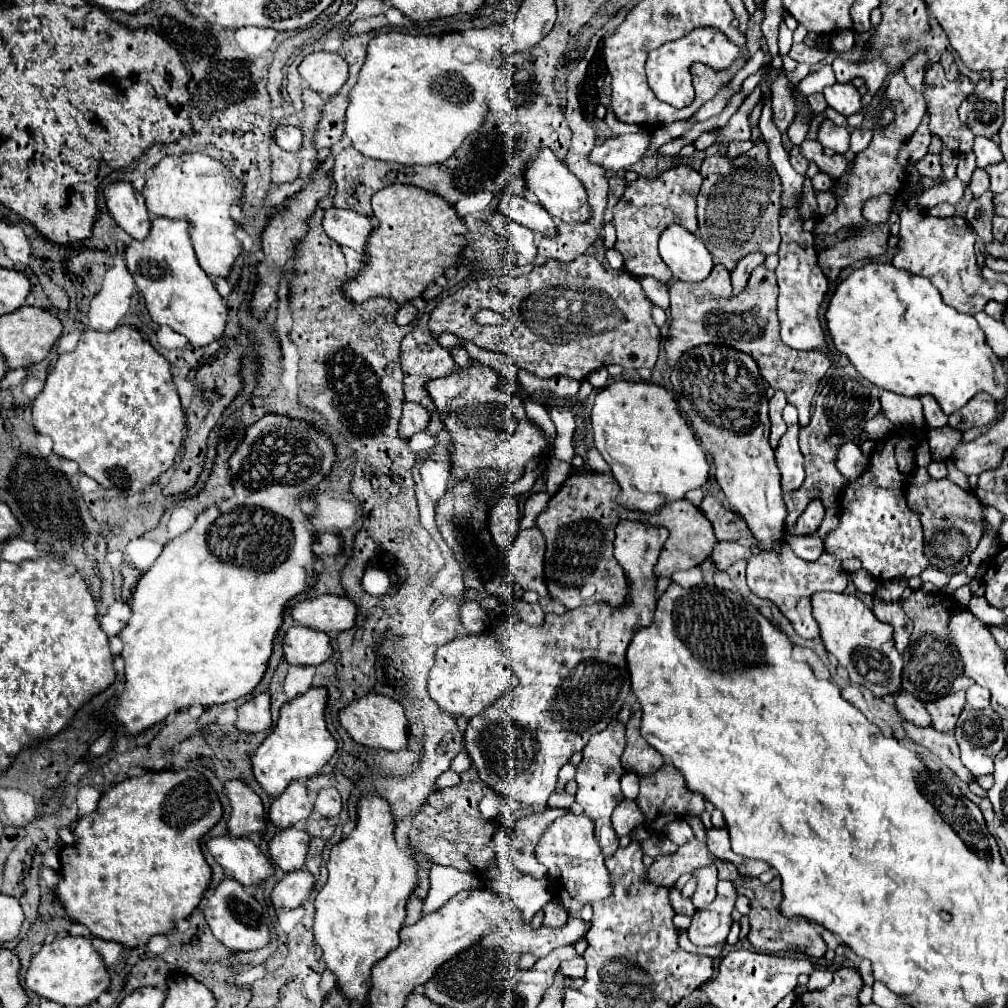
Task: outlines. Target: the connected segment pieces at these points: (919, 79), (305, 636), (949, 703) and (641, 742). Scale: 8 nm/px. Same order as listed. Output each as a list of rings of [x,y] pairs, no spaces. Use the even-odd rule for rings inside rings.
[[[919,51],[917,55],[911,57],[911,61],[905,61],[901,67],[901,71],[905,73],[905,81],[909,81],[909,85],[913,85],[913,89],[917,89],[917,91],[923,89],[925,63],[927,63],[927,53]]]
[[[293,625],[285,633],[281,649],[289,665],[319,665],[331,657],[331,639],[323,631]]]
[[[959,691],[959,693],[953,693],[953,695],[927,703],[927,711],[933,719],[933,727],[943,733],[955,729],[957,717],[961,715],[963,707],[965,707],[965,691]]]
[[[637,709],[631,721],[627,723],[627,745],[625,745],[621,761],[627,773],[651,775],[663,765],[663,755],[641,737],[639,725],[641,725],[641,711]]]

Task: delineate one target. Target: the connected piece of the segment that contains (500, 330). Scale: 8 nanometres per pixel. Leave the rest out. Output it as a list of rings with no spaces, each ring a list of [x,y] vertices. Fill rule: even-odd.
[[[579,255],[575,261],[569,263],[549,259],[547,263],[533,267],[531,273],[521,277],[479,277],[475,281],[469,281],[463,289],[449,297],[443,297],[437,303],[431,313],[429,327],[433,331],[433,337],[437,337],[441,331],[449,331],[457,337],[473,341],[483,349],[505,353],[519,369],[527,369],[539,377],[565,375],[577,381],[585,379],[591,371],[597,371],[611,363],[633,369],[651,369],[657,361],[661,343],[661,331],[651,319],[651,303],[643,295],[639,279],[629,273],[609,273],[591,255]],[[479,309],[499,311],[501,315],[505,315],[505,323],[499,327],[477,325],[473,321],[473,315]]]

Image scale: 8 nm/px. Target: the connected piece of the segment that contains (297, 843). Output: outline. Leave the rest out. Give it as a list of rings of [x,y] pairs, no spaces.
[[[289,827],[279,831],[269,843],[269,855],[277,869],[283,873],[297,871],[305,865],[305,855],[309,847],[311,835],[305,833],[301,827]]]

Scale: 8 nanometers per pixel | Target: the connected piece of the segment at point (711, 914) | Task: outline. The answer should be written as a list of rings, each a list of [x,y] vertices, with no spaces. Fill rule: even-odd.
[[[719,883],[717,885],[717,897],[711,905],[707,905],[701,911],[695,911],[691,925],[687,929],[687,935],[691,943],[699,947],[707,945],[725,945],[727,935],[731,931],[731,911],[735,905],[735,889],[731,883]]]

